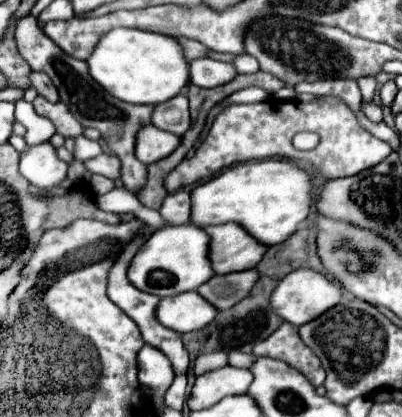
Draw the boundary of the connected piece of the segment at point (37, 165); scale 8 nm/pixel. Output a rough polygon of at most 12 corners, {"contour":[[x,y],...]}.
{"contour":[[50,143],[20,157],[20,175],[42,191],[66,179],[68,165]]}

